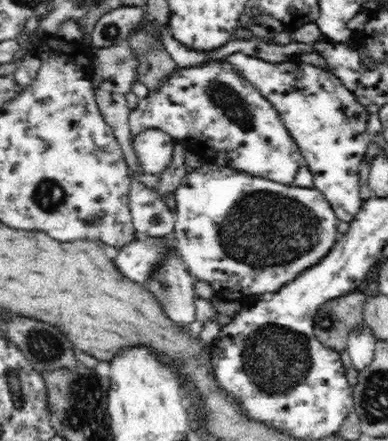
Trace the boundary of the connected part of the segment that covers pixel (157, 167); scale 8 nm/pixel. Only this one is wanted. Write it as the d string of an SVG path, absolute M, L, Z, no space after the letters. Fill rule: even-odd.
M156 128L144 130L133 138L133 151L136 152L141 170L158 174L168 167L173 154L173 138Z

